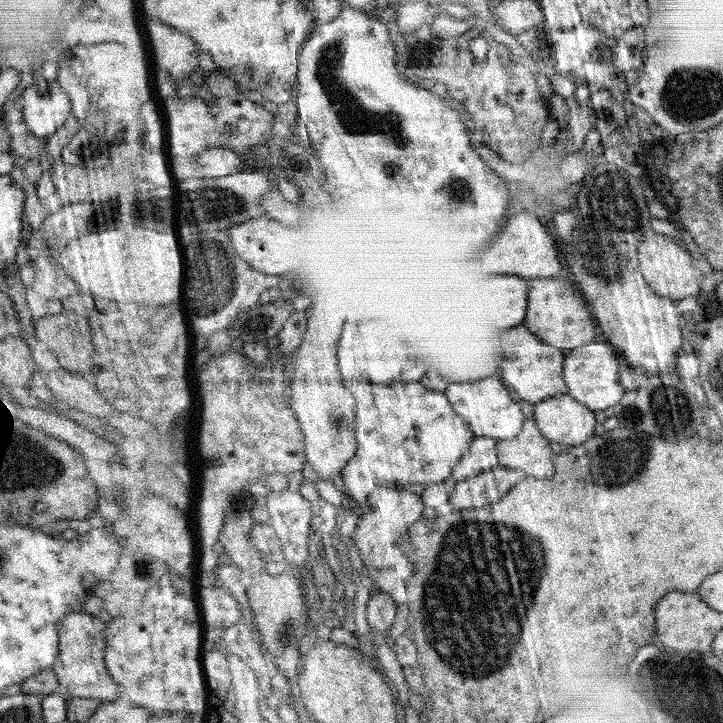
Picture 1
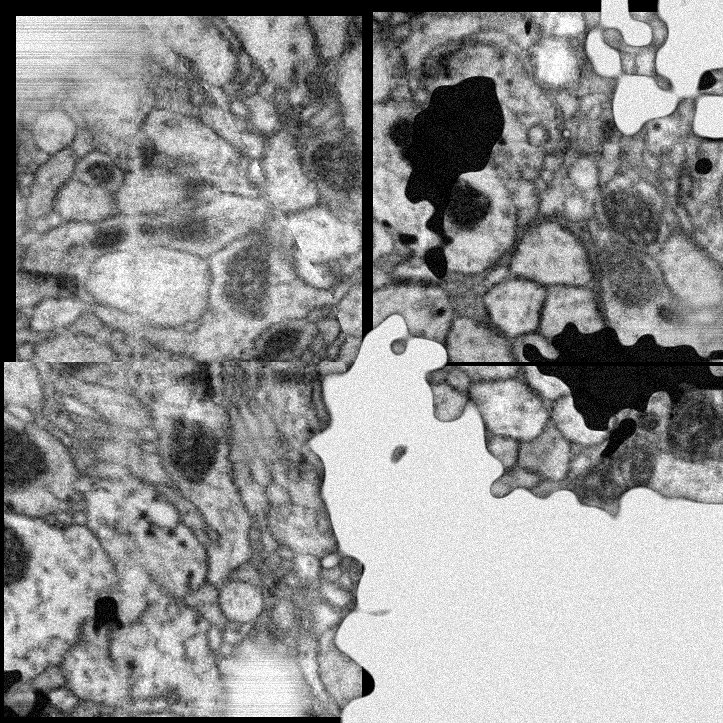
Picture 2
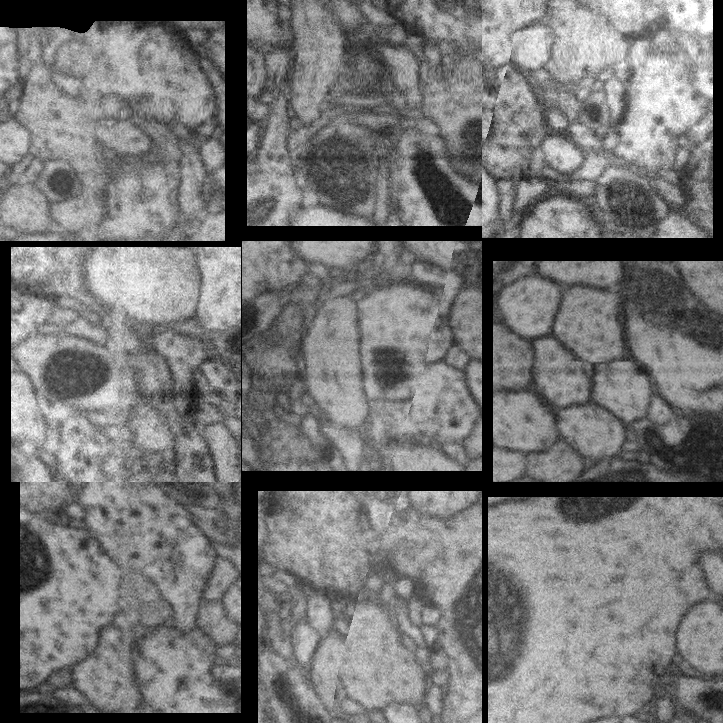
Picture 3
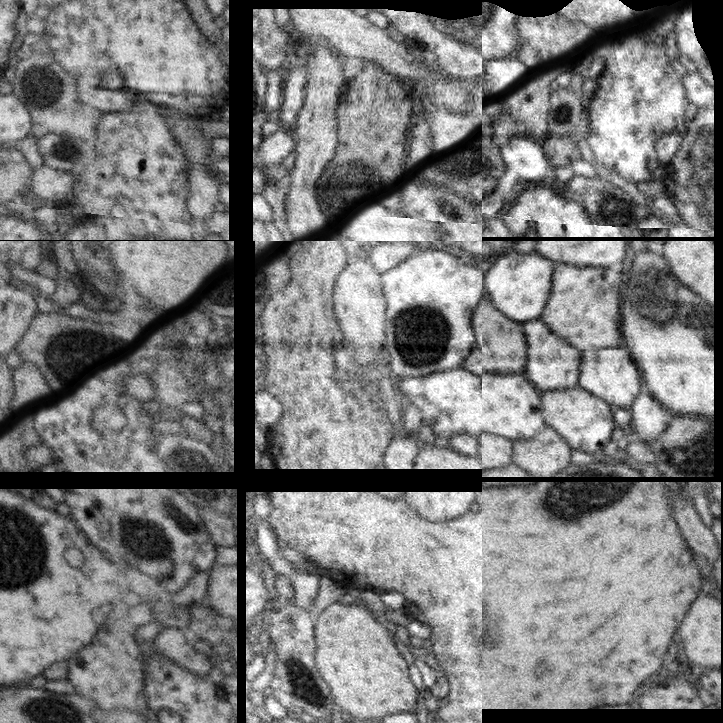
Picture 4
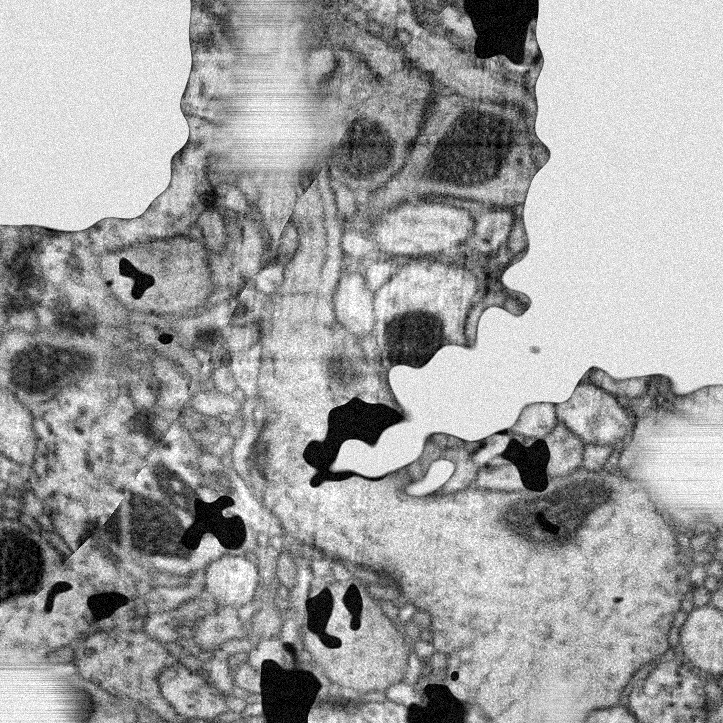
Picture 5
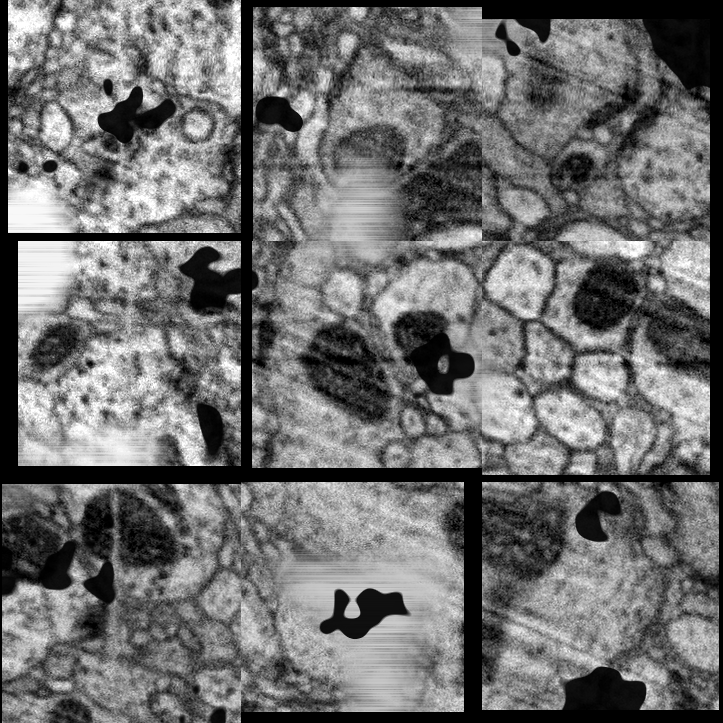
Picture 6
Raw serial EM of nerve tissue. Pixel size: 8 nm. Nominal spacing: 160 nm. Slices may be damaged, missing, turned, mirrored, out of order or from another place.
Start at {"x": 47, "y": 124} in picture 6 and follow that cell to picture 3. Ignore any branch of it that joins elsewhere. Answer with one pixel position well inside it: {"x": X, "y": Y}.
{"x": 9, "y": 143}

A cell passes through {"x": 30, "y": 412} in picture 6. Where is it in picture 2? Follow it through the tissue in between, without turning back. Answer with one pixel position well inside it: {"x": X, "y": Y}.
{"x": 21, "y": 385}

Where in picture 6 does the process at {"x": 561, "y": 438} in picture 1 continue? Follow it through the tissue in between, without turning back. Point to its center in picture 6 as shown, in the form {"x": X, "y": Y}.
{"x": 572, "y": 418}

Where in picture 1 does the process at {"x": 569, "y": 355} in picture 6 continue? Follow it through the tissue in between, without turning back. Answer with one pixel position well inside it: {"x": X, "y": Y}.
{"x": 535, "y": 371}

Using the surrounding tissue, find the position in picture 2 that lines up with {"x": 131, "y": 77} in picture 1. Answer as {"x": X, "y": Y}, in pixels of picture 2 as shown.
{"x": 131, "y": 96}

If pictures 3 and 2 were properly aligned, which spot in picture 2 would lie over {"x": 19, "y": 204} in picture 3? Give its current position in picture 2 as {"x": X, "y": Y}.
{"x": 62, "y": 195}

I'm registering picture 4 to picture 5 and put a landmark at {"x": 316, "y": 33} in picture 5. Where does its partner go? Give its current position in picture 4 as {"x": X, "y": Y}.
{"x": 331, "y": 39}

